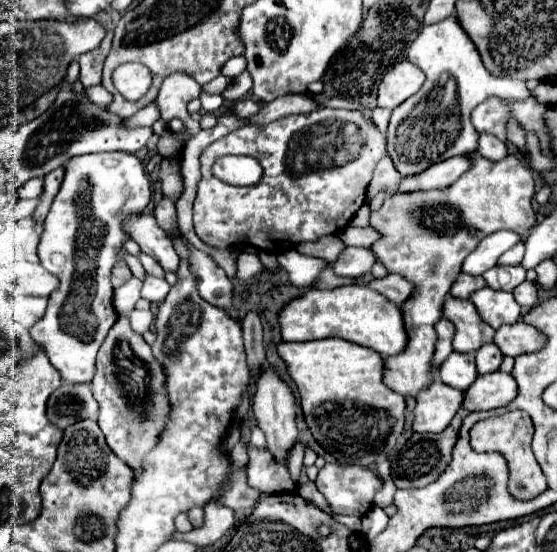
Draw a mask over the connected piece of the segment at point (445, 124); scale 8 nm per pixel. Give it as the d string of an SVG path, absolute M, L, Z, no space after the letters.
M447 17L445 21L439 21L435 25L427 25L419 31L417 39L409 45L407 49L407 59L415 63L425 75L425 83L421 91L417 91L413 97L409 97L405 103L401 103L397 109L393 109L391 119L389 119L389 129L387 129L387 151L393 159L395 169L403 175L419 175L421 171L429 169L433 163L445 161L455 155L465 155L471 151L477 151L477 131L473 129L469 115L473 107L477 107L481 101L485 101L491 95L497 97L507 97L509 101L513 99L525 99L529 97L529 89L523 81L517 79L505 79L505 77L495 77L491 75L481 61L481 55L477 53L477 47L473 41L467 37L467 33L461 29L455 17Z

